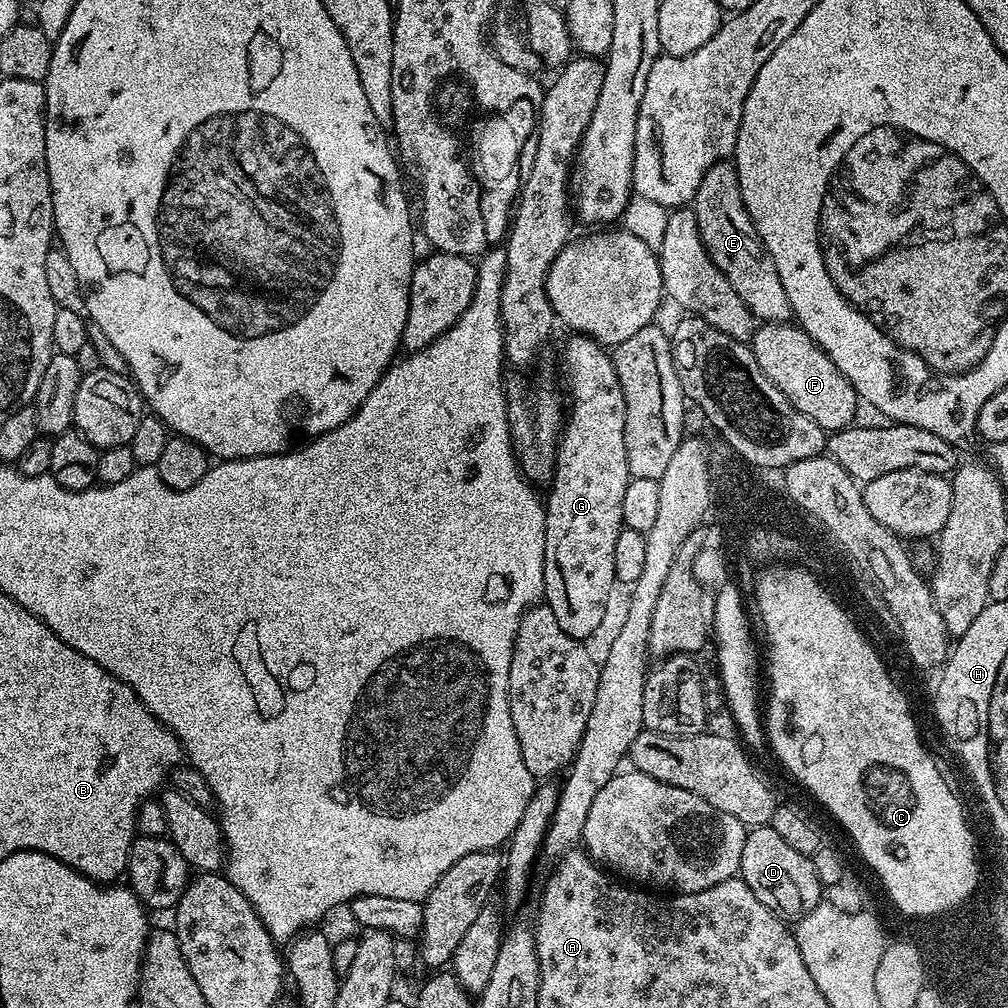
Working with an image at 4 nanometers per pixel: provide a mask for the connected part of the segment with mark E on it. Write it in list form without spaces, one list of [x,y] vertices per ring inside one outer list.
[[[731,159],[720,160],[702,178],[696,196],[690,205],[698,218],[698,234],[718,270],[734,286],[738,298],[752,311],[760,322],[788,322],[793,319],[790,298],[786,298],[786,286],[778,278],[778,270],[760,241],[758,230],[750,218],[740,193],[740,183],[735,163]]]

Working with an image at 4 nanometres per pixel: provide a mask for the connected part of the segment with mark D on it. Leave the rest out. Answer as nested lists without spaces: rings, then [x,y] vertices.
[[[756,826],[745,835],[742,846],[742,862],[739,879],[754,890],[758,902],[775,912],[781,918],[799,918],[805,916],[814,906],[821,903],[822,885],[814,870],[811,859],[788,845],[770,826]]]

